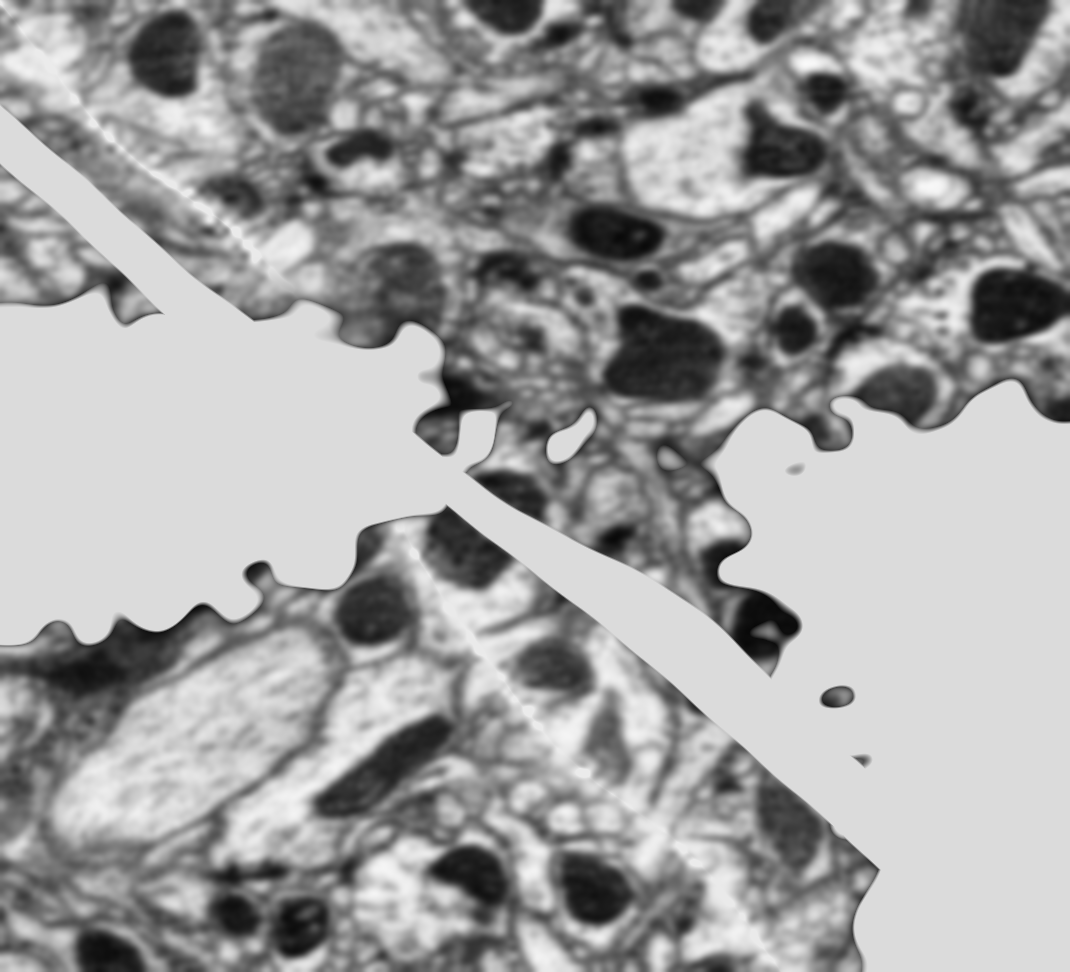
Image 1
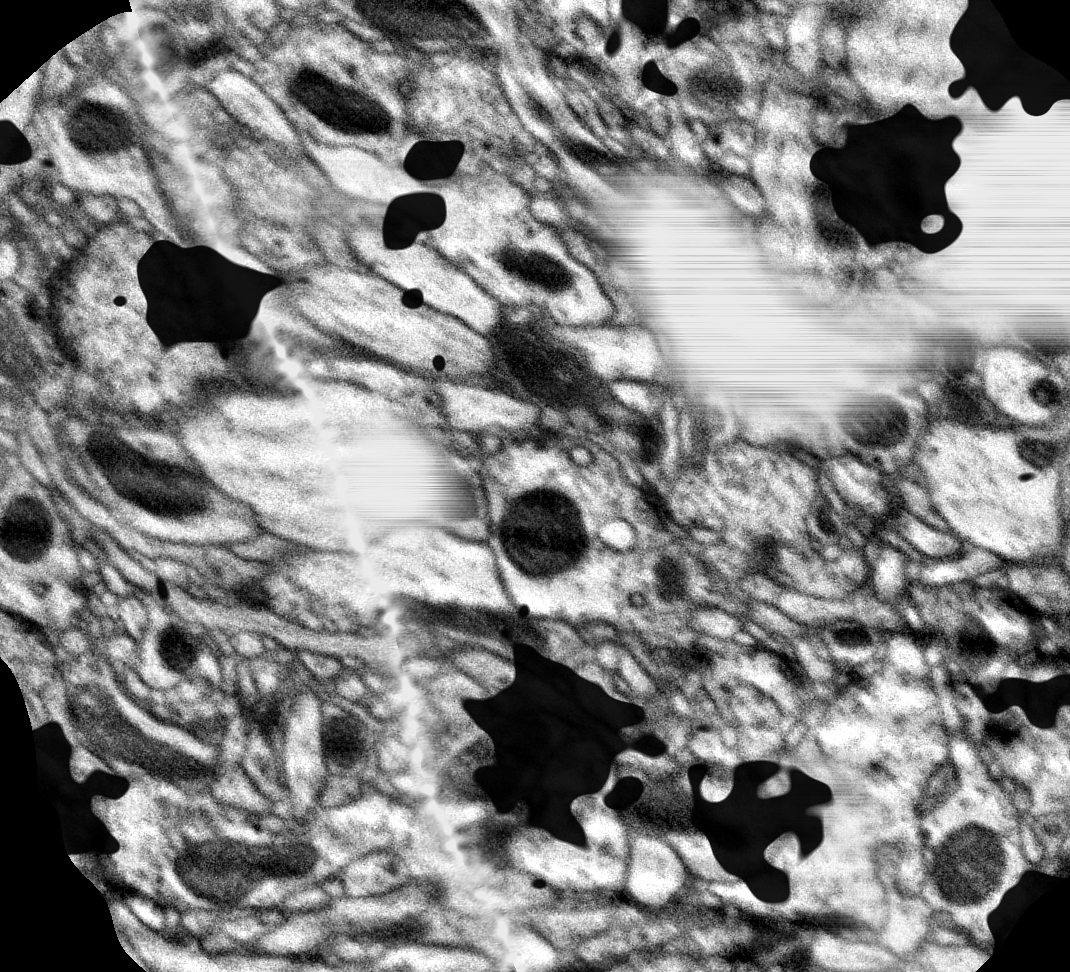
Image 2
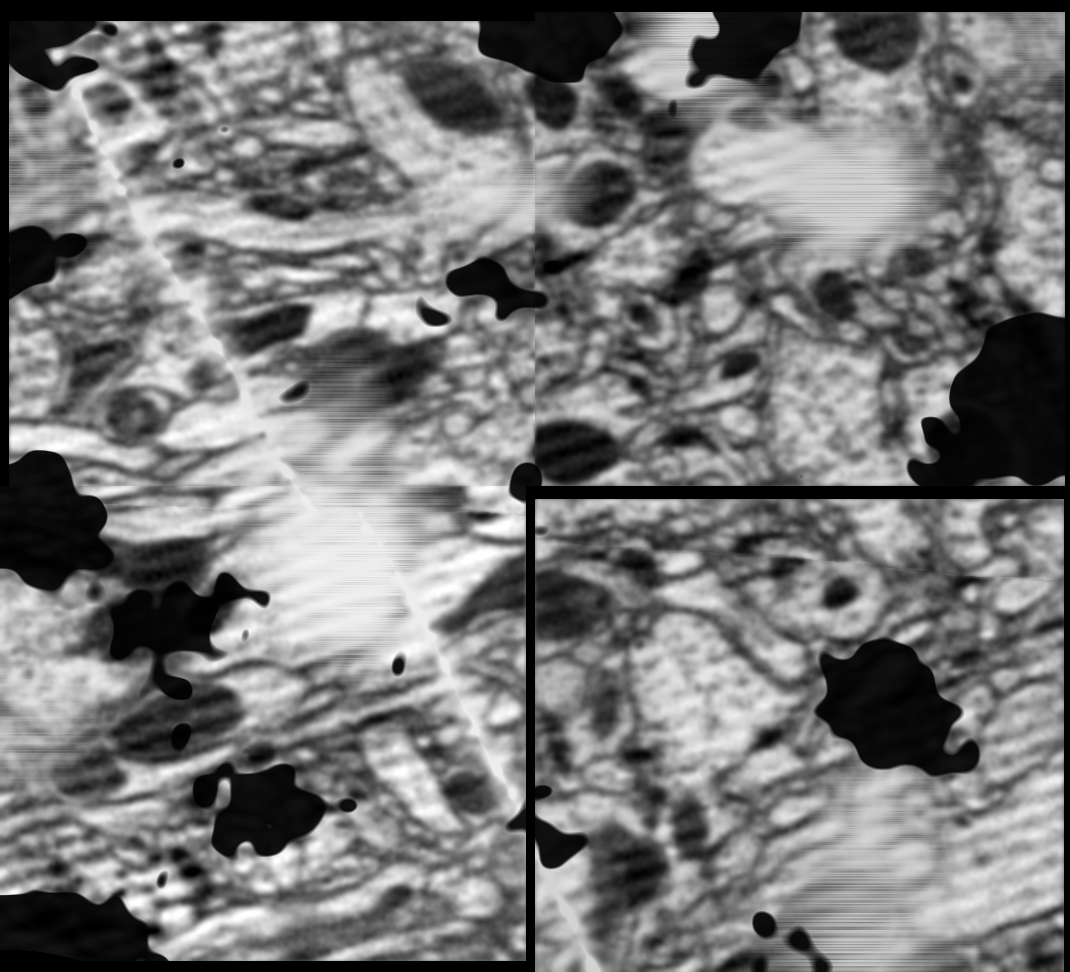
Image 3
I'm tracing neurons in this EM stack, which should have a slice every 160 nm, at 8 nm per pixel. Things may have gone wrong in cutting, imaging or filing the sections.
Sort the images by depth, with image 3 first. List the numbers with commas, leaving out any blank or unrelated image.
3, 2, 1

